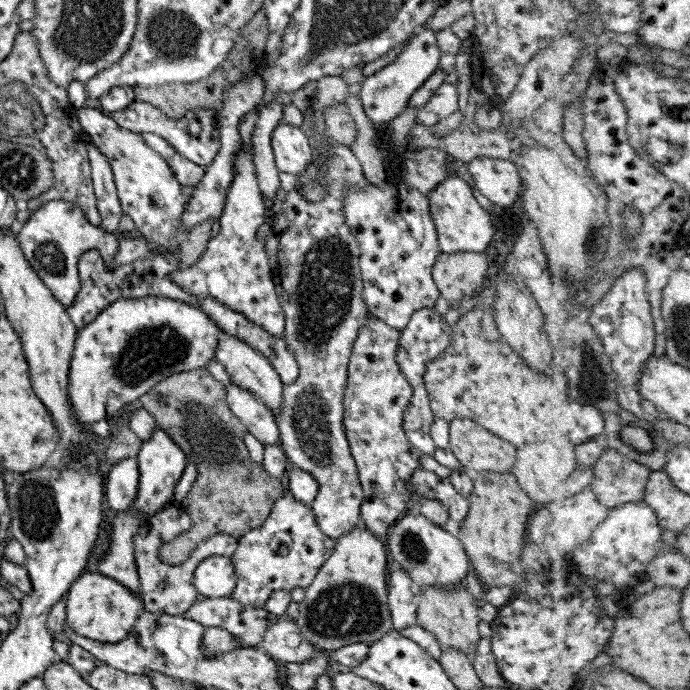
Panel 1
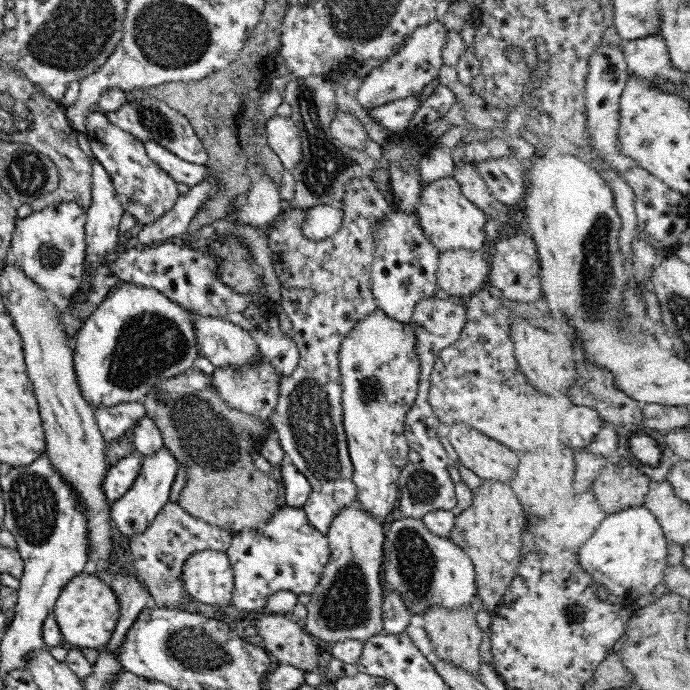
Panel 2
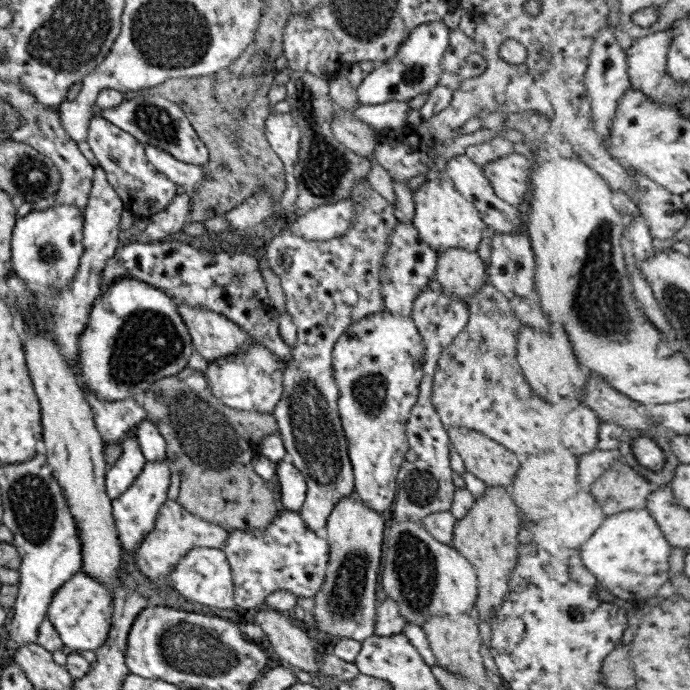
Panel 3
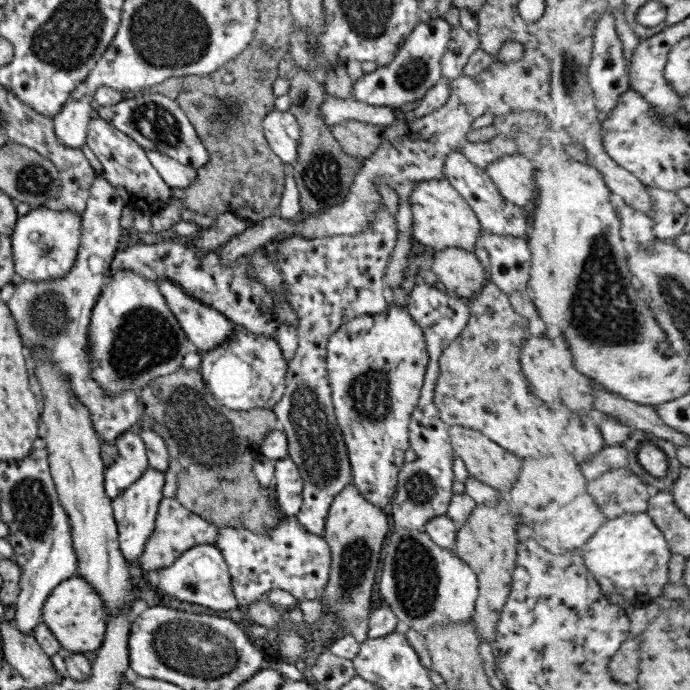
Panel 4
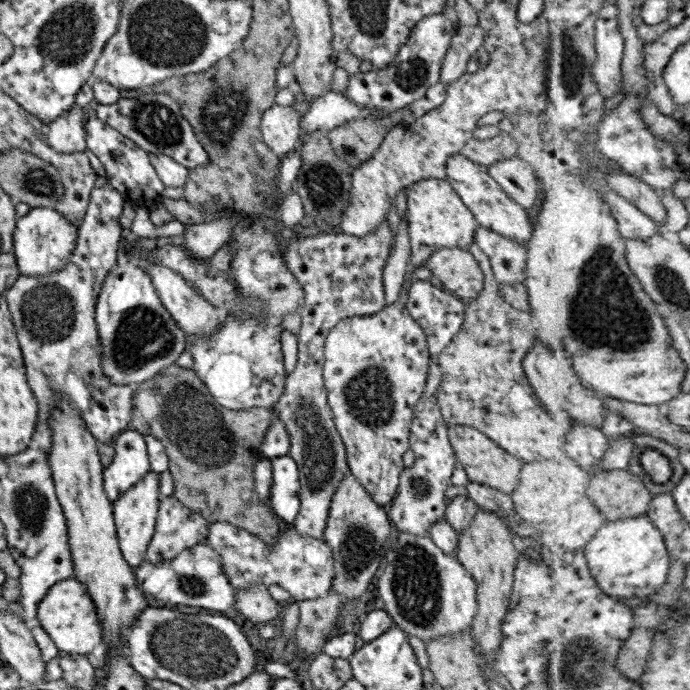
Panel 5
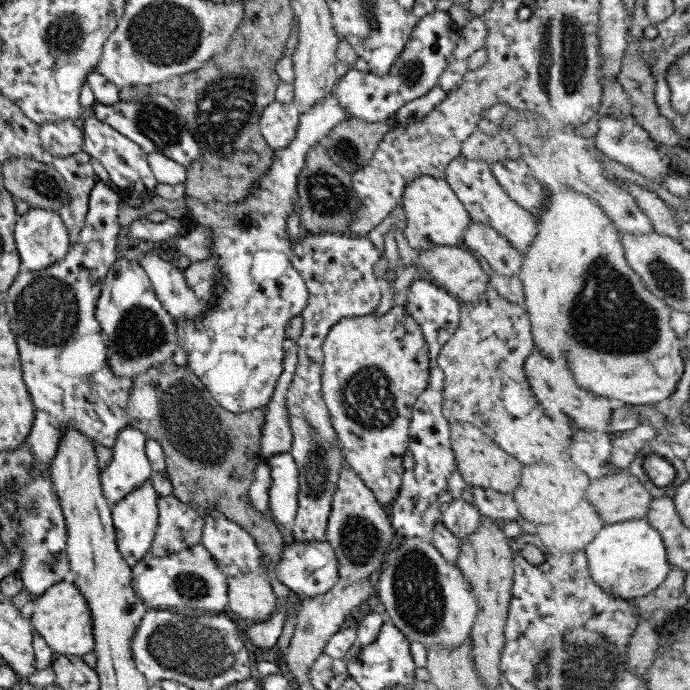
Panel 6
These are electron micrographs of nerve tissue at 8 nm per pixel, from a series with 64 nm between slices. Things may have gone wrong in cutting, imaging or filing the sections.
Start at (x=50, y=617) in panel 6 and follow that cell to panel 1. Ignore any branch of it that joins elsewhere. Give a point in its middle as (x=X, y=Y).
(x=96, y=608)

